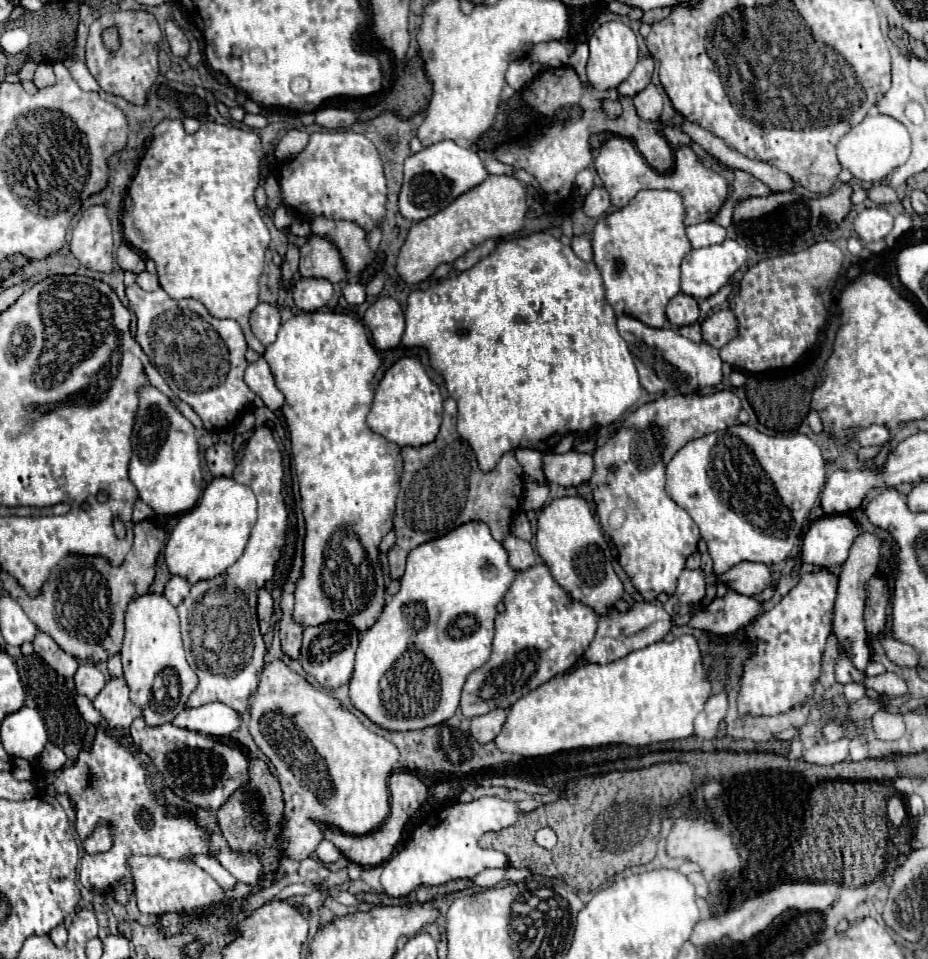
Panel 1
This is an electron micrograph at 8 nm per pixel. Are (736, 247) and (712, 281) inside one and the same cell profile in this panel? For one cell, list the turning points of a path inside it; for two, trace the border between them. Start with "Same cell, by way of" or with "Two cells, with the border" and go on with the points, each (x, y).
Same cell, by way of (718, 262)

